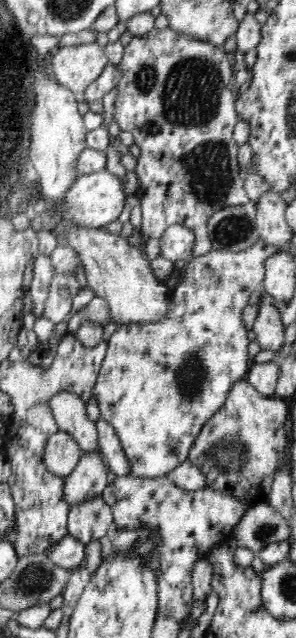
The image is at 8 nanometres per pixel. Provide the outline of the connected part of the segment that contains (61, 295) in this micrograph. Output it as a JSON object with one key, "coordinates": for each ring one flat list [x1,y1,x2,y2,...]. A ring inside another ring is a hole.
{"coordinates":[[75,272,56,273,52,279,43,311,43,315,52,323,57,324,68,319,73,299,81,287,75,275]]}

